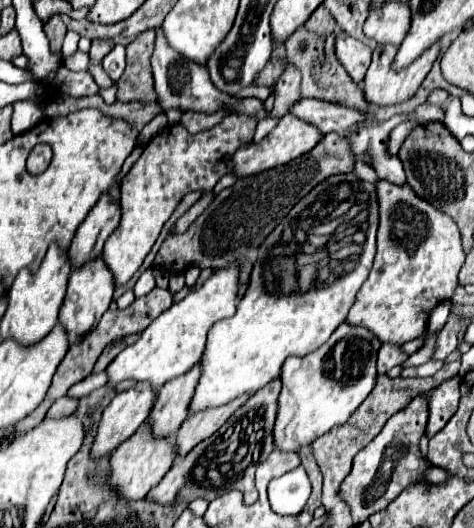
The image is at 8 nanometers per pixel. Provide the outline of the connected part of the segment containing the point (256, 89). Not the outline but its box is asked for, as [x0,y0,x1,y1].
[235,86,273,102]

